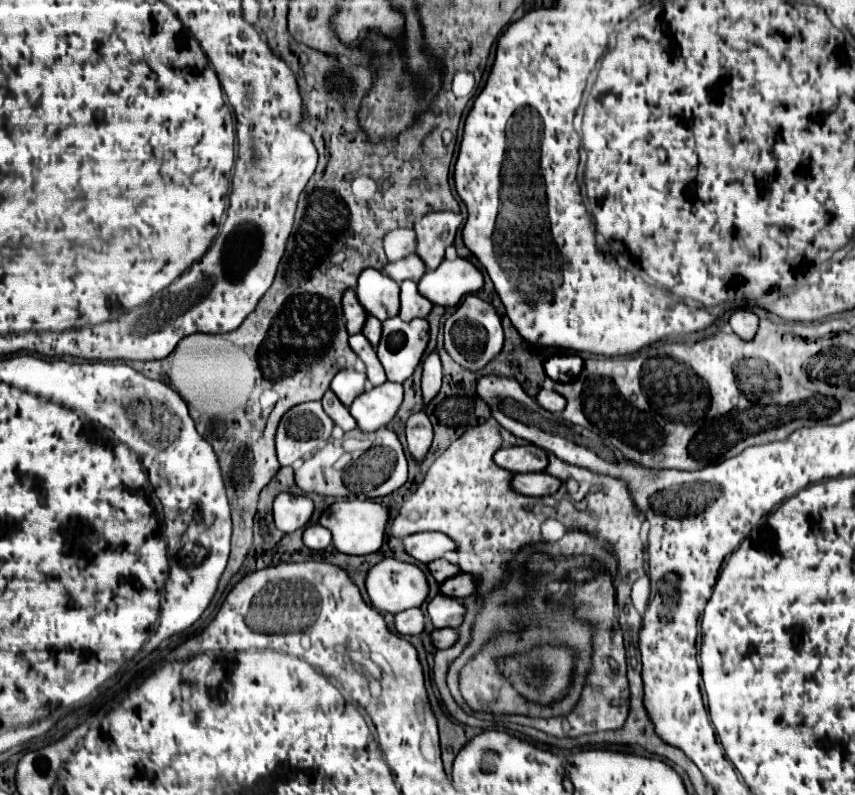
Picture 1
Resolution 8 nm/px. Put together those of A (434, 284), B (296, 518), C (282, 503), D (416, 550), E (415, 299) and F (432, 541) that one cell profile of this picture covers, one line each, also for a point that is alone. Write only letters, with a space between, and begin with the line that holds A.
A
B C
D F
E

